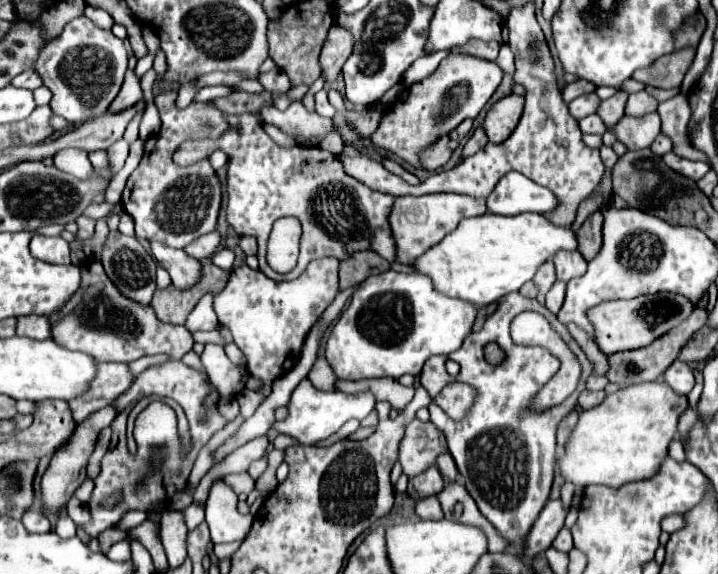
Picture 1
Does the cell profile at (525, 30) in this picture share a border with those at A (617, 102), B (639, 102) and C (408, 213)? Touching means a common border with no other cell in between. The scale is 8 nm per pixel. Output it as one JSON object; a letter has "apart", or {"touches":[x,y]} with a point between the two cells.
{"A":"apart","B":"apart","C":{"touches":[443,192]}}

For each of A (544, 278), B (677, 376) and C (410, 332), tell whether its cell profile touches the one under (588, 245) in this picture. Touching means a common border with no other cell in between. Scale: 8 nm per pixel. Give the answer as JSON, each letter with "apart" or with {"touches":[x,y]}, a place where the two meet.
{"A":"apart","B":"apart","C":"apart"}

